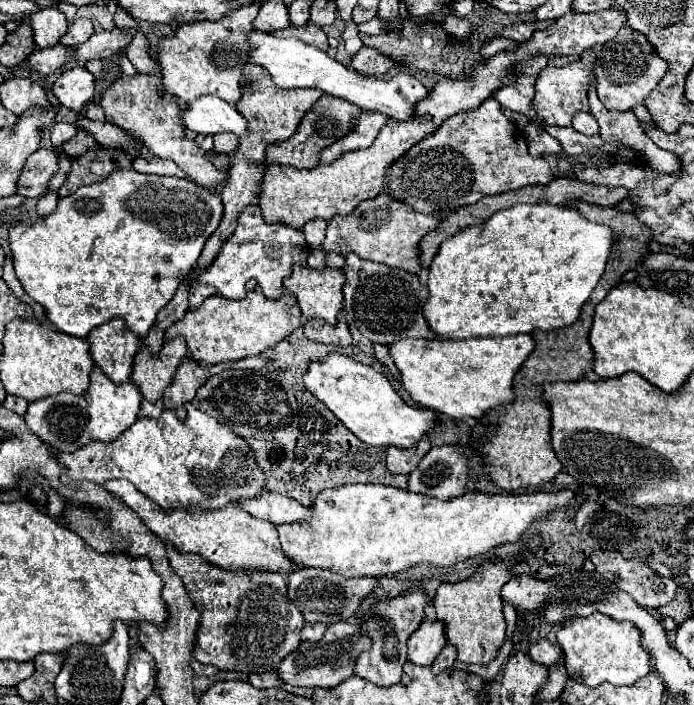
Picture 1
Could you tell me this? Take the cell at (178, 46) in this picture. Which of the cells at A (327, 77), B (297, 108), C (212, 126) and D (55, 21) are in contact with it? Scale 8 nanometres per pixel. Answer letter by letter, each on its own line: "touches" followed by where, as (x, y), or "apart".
A: touches (247, 45)
B: touches (241, 82)
C: touches (211, 94)
D: apart

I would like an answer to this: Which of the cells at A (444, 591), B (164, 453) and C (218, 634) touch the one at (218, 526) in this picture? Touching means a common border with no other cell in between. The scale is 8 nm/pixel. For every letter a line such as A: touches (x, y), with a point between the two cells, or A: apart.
A: apart
B: touches (162, 507)
C: touches (217, 565)

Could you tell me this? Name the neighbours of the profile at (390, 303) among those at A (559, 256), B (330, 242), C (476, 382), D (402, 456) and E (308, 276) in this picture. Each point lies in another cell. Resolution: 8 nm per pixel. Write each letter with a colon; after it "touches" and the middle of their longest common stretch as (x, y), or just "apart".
A: touches (422, 311)
B: touches (380, 263)
C: touches (406, 337)
D: apart
E: touches (342, 288)

